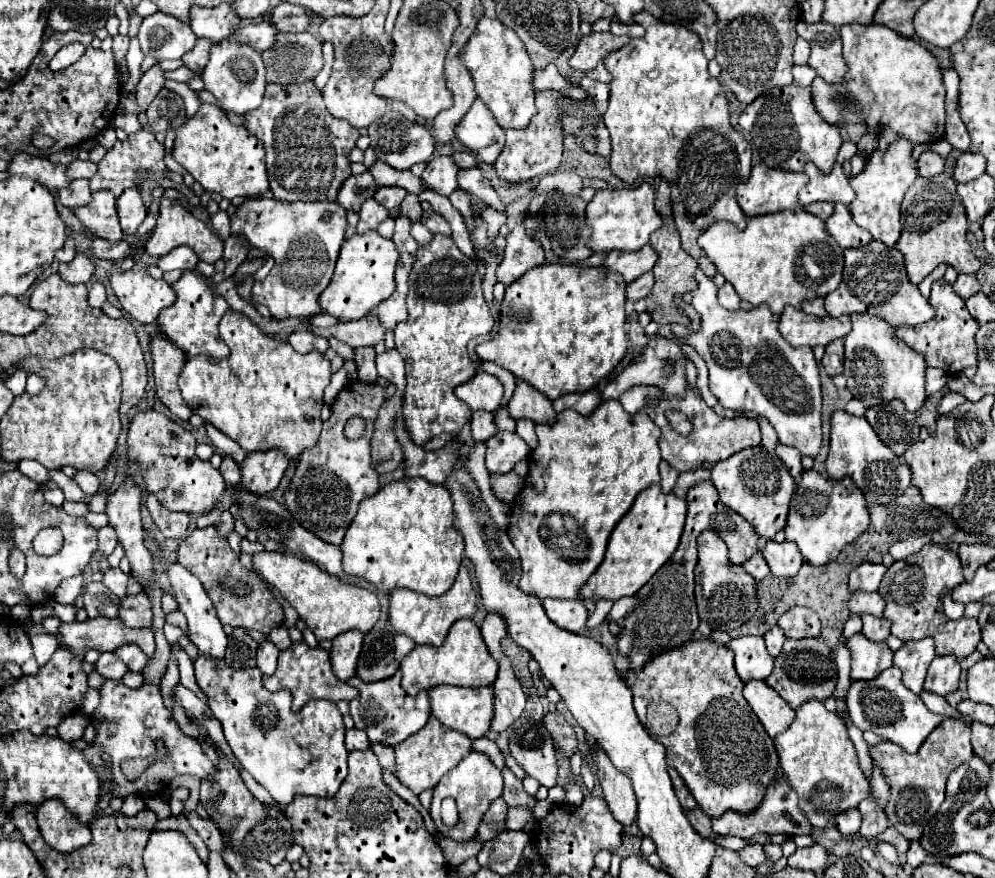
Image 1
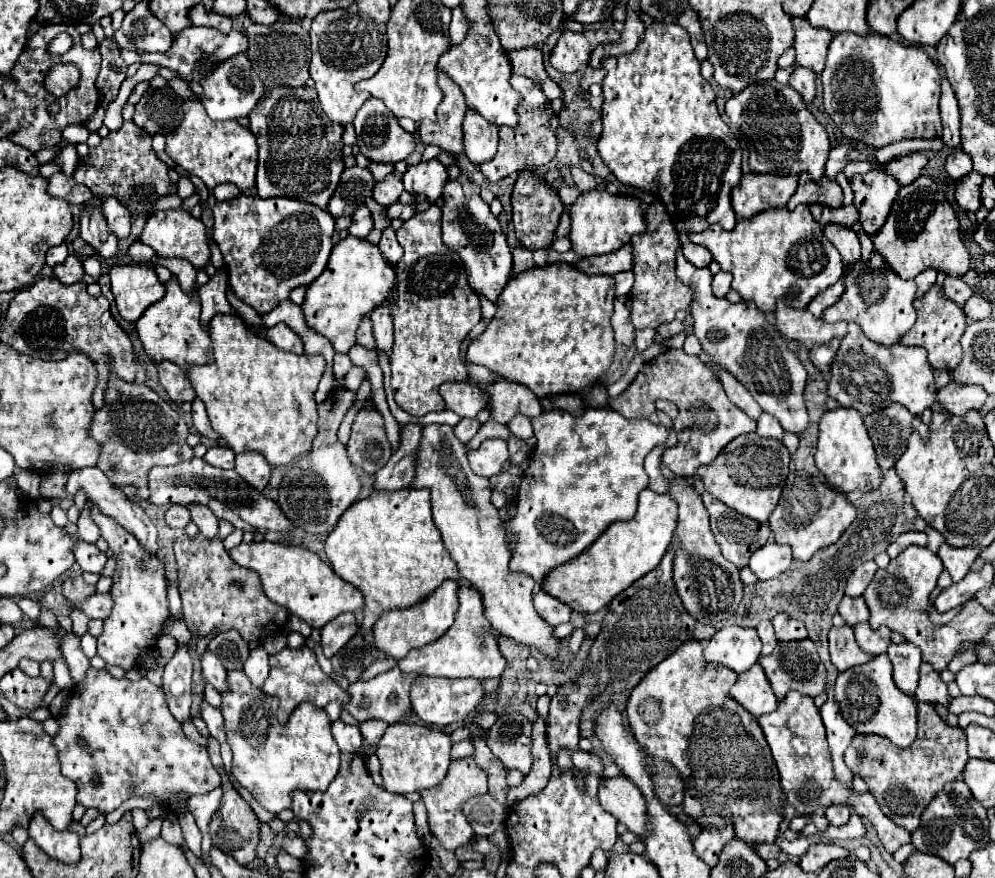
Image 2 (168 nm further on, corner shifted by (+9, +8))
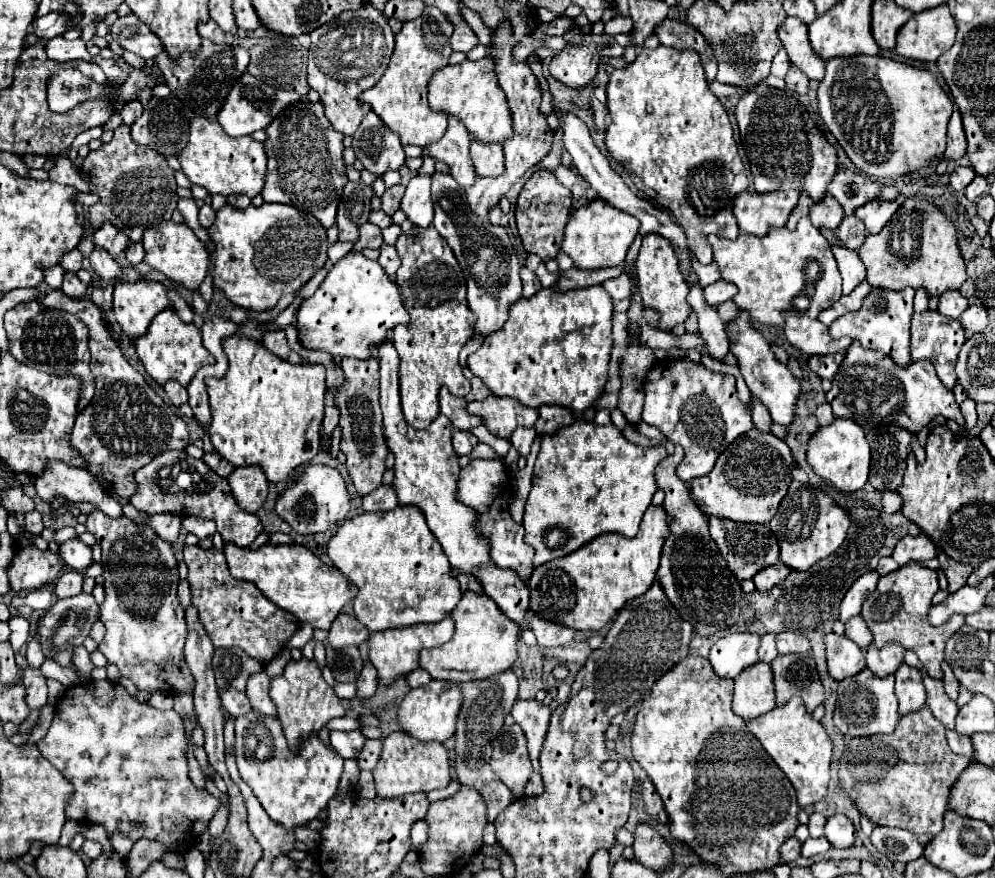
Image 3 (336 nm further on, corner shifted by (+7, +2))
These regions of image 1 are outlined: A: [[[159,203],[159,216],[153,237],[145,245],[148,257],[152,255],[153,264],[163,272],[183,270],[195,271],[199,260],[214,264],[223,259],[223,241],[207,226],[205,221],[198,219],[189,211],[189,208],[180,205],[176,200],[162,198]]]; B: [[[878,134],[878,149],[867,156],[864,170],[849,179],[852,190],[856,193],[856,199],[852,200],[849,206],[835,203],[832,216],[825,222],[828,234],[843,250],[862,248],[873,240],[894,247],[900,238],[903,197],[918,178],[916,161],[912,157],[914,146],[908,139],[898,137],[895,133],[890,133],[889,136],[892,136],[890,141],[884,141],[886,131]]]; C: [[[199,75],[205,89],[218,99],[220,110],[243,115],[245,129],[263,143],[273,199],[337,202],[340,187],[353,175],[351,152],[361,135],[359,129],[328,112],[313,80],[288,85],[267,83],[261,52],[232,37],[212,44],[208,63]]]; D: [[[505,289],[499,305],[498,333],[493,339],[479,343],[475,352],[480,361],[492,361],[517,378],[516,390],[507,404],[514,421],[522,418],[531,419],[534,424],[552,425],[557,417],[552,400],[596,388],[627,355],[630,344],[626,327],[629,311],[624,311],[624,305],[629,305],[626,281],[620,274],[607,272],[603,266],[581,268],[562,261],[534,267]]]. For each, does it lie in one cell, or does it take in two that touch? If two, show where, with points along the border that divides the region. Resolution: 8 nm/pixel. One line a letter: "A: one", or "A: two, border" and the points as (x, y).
A: two, border (199, 259), (187, 246), (181, 245), (169, 250), (155, 260)
B: two, border (849, 206), (848, 210), (853, 220), (873, 239)
C: two, border (267, 83), (264, 87), (261, 103), (243, 115)
D: two, border (517, 380), (529, 382), (551, 400)

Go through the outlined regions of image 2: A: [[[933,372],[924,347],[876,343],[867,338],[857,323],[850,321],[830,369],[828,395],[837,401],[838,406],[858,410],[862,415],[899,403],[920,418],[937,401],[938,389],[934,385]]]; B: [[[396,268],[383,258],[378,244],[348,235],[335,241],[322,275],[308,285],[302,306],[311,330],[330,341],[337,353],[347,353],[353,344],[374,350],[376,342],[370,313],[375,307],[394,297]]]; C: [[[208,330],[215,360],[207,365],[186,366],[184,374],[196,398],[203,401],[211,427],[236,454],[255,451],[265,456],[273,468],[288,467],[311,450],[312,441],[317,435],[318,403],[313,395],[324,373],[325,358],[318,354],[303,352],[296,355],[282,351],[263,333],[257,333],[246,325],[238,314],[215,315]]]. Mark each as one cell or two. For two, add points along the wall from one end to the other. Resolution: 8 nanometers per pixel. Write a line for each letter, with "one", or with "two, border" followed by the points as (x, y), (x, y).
A: one
B: two, border (369, 316), (367, 315), (355, 329), (356, 343)
C: one

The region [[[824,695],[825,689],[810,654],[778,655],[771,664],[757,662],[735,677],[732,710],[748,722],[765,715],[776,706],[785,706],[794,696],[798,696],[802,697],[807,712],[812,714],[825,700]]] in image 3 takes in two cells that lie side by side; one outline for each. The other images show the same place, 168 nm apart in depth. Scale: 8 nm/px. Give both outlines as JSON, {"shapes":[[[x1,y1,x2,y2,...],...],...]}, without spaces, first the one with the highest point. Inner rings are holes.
{"shapes":[[[810,654,778,655,771,662,776,706,785,706,794,696,802,697,809,714,825,700,815,660]],[[757,662,743,669,734,679,734,697,732,710,735,715,744,719,745,722,752,721,761,715,765,715,770,709,776,707,776,696,774,690,774,674,771,664]]]}

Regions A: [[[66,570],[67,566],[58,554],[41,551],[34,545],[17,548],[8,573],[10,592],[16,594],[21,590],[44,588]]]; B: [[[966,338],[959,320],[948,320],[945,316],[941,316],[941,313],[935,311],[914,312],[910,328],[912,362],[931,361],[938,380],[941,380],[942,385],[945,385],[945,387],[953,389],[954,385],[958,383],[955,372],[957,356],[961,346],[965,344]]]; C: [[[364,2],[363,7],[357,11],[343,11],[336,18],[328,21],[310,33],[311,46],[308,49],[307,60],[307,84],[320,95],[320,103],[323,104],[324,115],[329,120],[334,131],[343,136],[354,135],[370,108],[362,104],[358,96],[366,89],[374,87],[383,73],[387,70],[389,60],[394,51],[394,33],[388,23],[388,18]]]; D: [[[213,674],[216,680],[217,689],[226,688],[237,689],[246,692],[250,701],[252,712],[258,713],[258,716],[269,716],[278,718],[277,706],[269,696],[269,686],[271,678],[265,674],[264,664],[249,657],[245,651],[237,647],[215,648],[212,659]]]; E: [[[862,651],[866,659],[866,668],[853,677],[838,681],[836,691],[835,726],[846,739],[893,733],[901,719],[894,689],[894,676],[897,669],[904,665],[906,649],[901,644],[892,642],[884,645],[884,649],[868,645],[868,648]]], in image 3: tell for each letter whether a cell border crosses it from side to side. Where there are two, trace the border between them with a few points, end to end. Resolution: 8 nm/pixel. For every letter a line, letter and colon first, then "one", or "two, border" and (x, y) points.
A: one
B: one
C: one
D: two, border (263, 670), (261, 669), (253, 673), (246, 680), (246, 691)
E: two, border (866, 668), (880, 677), (893, 676)

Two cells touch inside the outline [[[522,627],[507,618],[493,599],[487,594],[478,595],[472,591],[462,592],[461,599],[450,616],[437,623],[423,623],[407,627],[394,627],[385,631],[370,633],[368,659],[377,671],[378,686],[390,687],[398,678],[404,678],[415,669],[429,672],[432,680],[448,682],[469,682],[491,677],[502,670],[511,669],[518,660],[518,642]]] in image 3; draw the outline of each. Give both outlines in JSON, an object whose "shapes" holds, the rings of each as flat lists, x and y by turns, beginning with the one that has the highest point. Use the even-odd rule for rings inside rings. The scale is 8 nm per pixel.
{"shapes":[[[462,592,450,617,455,624,453,638,440,647,420,651,419,666,429,672,432,680,454,683,477,681,511,669,518,660,518,642,522,627,507,618,487,594]],[[448,616,437,623,423,623,407,627,394,627,385,631,370,633,368,644,368,659,377,671,378,686,390,687,398,678,404,678,408,673,420,668,418,660,420,651,440,647,448,643,455,634,455,624]]]}

